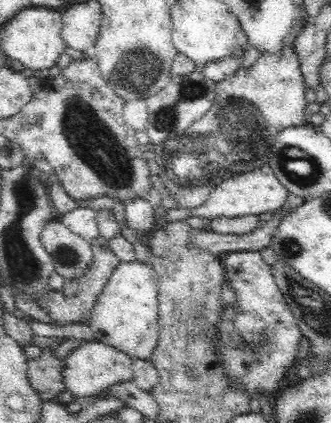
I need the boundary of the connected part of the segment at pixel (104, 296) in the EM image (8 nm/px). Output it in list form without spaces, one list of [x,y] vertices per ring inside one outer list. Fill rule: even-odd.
[[[120,262],[97,297],[89,327],[95,342],[124,352],[132,359],[149,361],[159,341],[159,275],[148,262]]]

